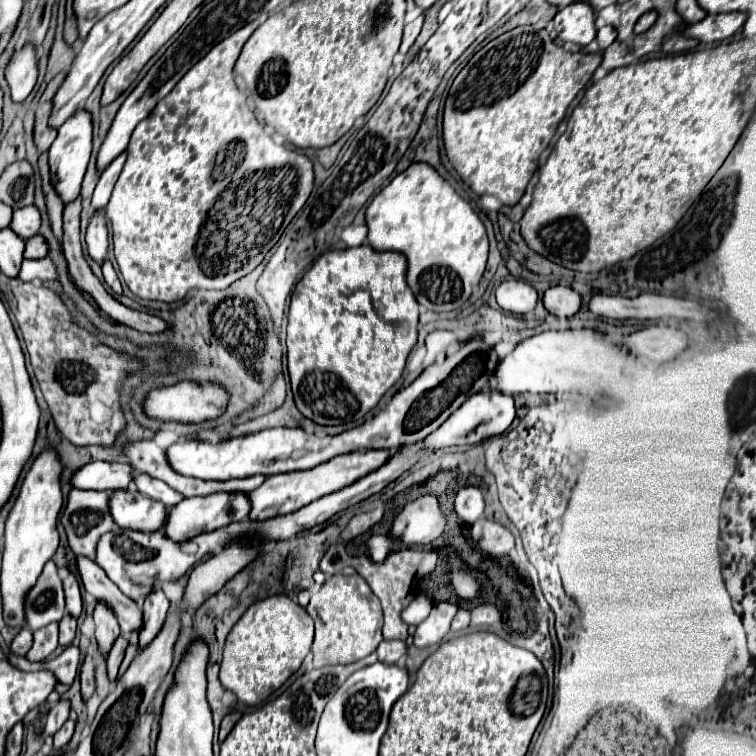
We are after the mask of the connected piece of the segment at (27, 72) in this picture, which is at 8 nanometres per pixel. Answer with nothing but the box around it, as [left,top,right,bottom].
[6,44,38,102]

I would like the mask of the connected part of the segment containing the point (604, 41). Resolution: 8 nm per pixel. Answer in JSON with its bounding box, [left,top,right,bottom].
[596,26,616,50]

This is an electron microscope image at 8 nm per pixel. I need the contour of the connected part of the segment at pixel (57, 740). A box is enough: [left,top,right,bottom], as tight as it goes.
[54,720,74,750]

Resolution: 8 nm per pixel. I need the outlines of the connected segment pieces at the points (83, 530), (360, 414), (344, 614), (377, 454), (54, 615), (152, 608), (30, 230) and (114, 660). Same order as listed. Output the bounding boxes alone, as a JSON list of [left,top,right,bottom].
[[60,488,116,558],[286,244,418,426],[306,574,382,668],[246,450,392,522],[26,560,64,630],[140,590,170,646],[10,206,40,240],[108,634,128,682]]

